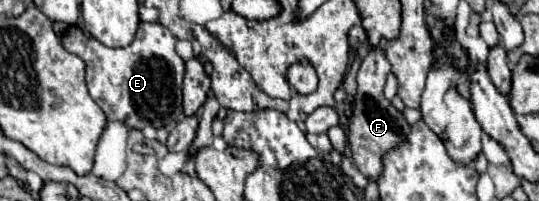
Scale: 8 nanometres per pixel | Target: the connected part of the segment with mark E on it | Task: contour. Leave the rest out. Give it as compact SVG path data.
M140 22L134 42L126 48L108 48L96 38L86 36L78 26L70 26L62 36L64 48L86 62L86 84L88 88L92 88L92 98L96 100L107 119L125 122L132 128L174 128L178 120L184 118L184 62L174 50L176 40L178 38L160 22Z

